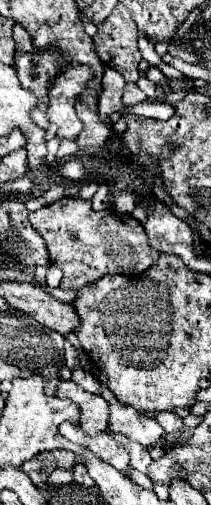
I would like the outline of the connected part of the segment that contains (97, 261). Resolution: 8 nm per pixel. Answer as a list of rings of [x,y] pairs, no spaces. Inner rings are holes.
[[[64,197],[30,213],[30,223],[44,237],[52,265],[64,273],[62,289],[80,289],[108,273],[138,275],[160,257],[148,245],[146,231],[134,217],[118,211],[94,211],[92,201],[86,199]]]

